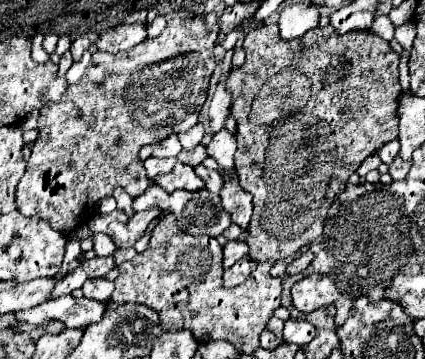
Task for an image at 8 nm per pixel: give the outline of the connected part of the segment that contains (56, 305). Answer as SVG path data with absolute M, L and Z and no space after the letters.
M61 296L57 300L47 300L31 310L17 312L17 318L27 324L39 324L45 320L61 320L67 328L87 328L89 324L101 322L109 302L95 302L87 298Z

